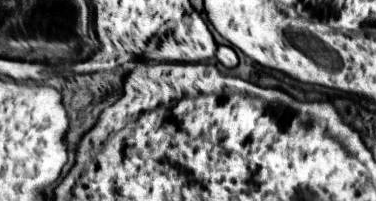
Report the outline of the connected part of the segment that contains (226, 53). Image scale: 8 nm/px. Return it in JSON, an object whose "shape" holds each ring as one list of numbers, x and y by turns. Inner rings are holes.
{"shape":[[226,45,218,47,216,59,218,59,224,67,228,67,228,69,232,69,232,67,238,65,238,55,236,55,236,51,234,51,232,47,226,47]]}

